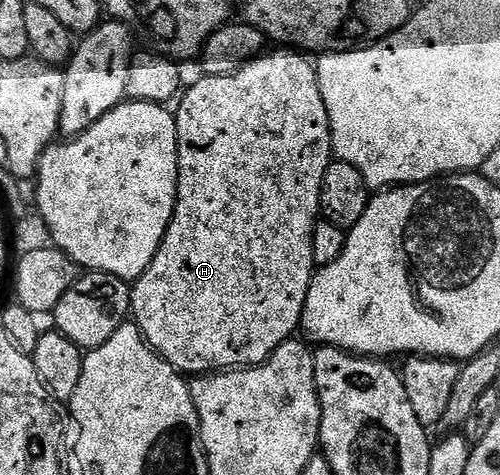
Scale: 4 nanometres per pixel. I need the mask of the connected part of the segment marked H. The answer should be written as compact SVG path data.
M276 48L271 52L265 52L258 58L247 62L245 66L240 67L234 74L226 76L200 76L200 79L193 84L192 87L183 91L182 97L179 99L180 107L175 107L176 115L176 131L178 132L178 184L176 185L176 211L168 225L166 236L162 240L162 244L158 248L158 252L154 256L154 260L150 264L150 268L146 268L146 272L142 272L140 278L135 279L132 286L132 308L131 317L134 319L136 327L144 333L144 338L150 343L152 349L156 350L165 358L175 370L180 371L185 376L199 376L201 374L211 374L221 370L235 370L246 366L260 366L269 356L274 353L283 342L289 341L293 337L295 330L301 329L300 317L304 311L306 304L306 296L308 290L312 286L312 275L316 261L312 255L312 237L314 236L314 228L320 218L320 193L322 192L322 180L326 176L326 168L334 161L332 152L332 133L330 132L330 116L326 112L326 104L322 100L322 92L318 88L318 76L316 75L316 63L307 53L297 52L292 48Z

